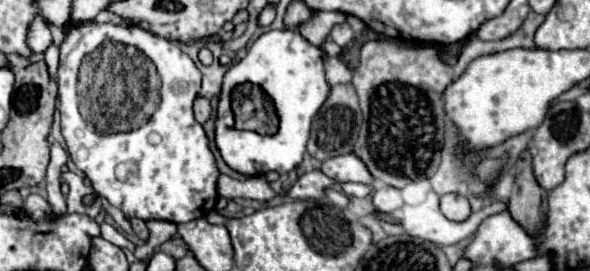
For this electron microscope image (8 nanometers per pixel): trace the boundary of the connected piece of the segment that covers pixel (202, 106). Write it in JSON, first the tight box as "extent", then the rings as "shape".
{"extent":[194,97,212,123],"shape":[[[198,97],[194,101],[194,115],[200,123],[206,123],[210,119],[210,113],[212,113],[212,107],[210,107],[210,101],[204,99],[204,97]]]}

